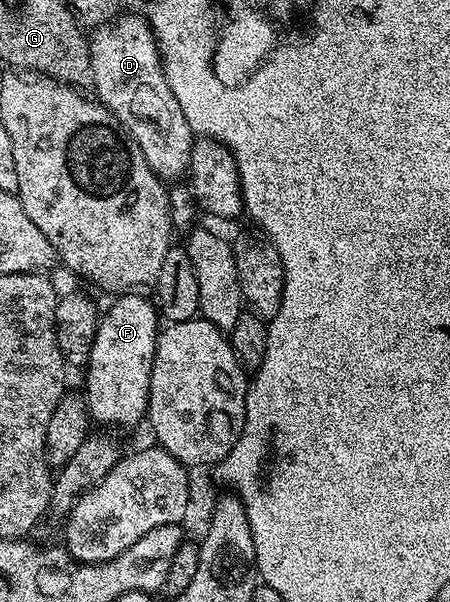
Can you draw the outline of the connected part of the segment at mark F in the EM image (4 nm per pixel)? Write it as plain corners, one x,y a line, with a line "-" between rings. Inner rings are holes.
121,293
109,308
104,309
90,345
89,360
83,367
85,388
83,394
89,410
89,418
94,424
118,423
121,427
133,427
146,418
149,409
152,362
155,359
156,341
159,332
159,312
152,298
144,299
137,293

